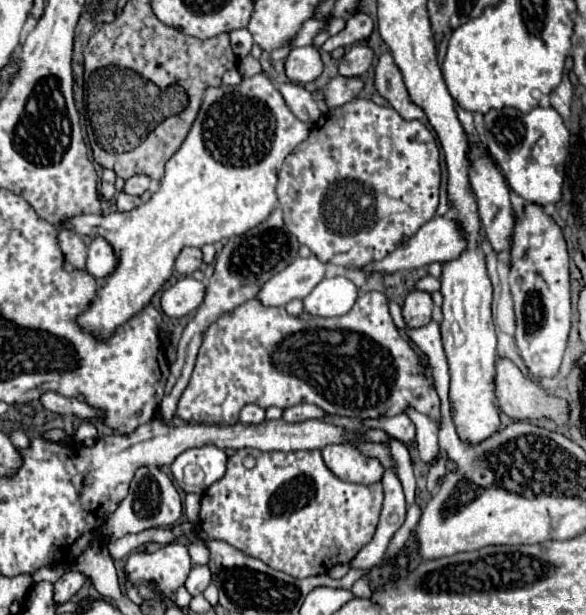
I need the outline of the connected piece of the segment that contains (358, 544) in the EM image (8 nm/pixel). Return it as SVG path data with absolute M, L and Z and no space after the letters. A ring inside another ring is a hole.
M251 448L237 450L227 460L227 472L211 484L201 496L201 530L215 540L223 540L247 556L259 558L293 578L327 574L335 564L349 564L351 558L371 542L383 502L381 482L371 486L349 484L339 480L323 462L321 450L295 452L257 452ZM245 456L255 458L253 468L245 468Z

